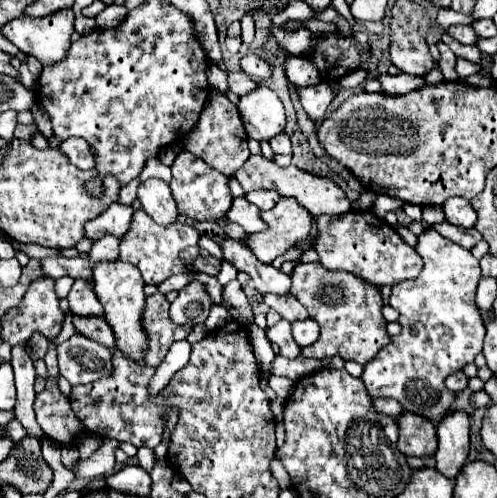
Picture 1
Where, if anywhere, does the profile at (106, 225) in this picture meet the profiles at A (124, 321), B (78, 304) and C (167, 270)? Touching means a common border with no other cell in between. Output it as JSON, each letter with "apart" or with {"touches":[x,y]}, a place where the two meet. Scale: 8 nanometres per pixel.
{"A":"apart","B":"apart","C":{"touches":[129,224]}}

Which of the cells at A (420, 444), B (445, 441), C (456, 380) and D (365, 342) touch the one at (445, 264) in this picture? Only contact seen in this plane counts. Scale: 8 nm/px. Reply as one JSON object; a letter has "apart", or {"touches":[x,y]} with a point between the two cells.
{"A":{"touches":[420,416]},"B":{"touches":[443,417]},"C":{"touches":[447,377]},"D":{"touches":[378,352]}}

